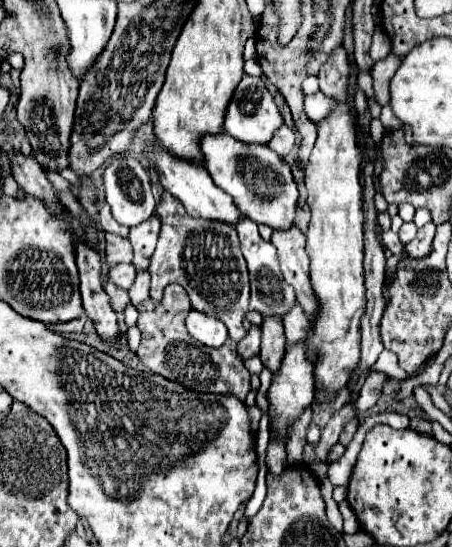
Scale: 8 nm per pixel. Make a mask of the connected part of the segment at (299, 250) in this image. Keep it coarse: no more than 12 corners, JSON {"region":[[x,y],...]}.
{"region":[[296,226],[276,230],[272,244],[284,280],[294,286],[306,318],[318,300],[310,292],[306,236]]}

